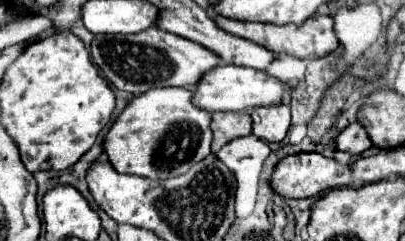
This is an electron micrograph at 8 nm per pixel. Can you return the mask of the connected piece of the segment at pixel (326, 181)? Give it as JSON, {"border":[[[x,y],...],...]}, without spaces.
{"border":[[[307,152],[307,154],[295,154],[295,156],[287,156],[283,158],[277,166],[275,166],[275,172],[271,176],[271,186],[275,192],[279,192],[281,196],[285,198],[311,198],[311,196],[317,196],[317,194],[323,194],[327,190],[333,190],[333,188],[343,188],[343,186],[349,186],[353,184],[355,178],[353,178],[353,172],[349,166],[343,166],[339,164],[337,160],[333,158],[325,158],[317,152]]]}

